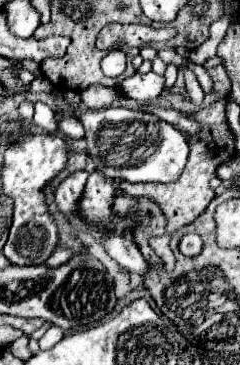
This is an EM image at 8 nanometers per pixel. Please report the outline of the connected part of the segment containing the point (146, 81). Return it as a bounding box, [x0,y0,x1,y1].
[117,72,165,102]

